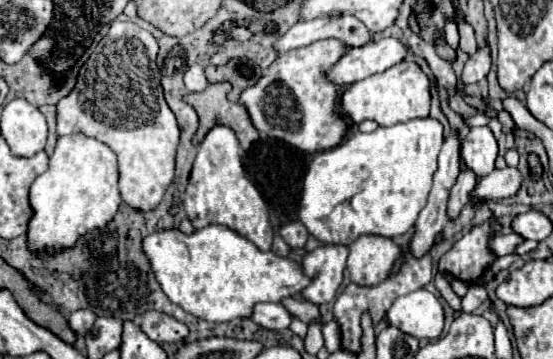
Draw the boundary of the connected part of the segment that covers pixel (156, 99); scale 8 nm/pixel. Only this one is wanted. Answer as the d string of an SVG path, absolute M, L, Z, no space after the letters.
M113 21L109 33L97 43L87 63L79 69L77 83L69 95L57 103L57 137L83 133L111 147L119 161L119 191L123 201L137 211L151 211L159 205L163 193L171 185L175 171L175 151L179 143L179 127L173 111L163 99L159 69L155 65L157 41L149 31L139 29L131 21Z

